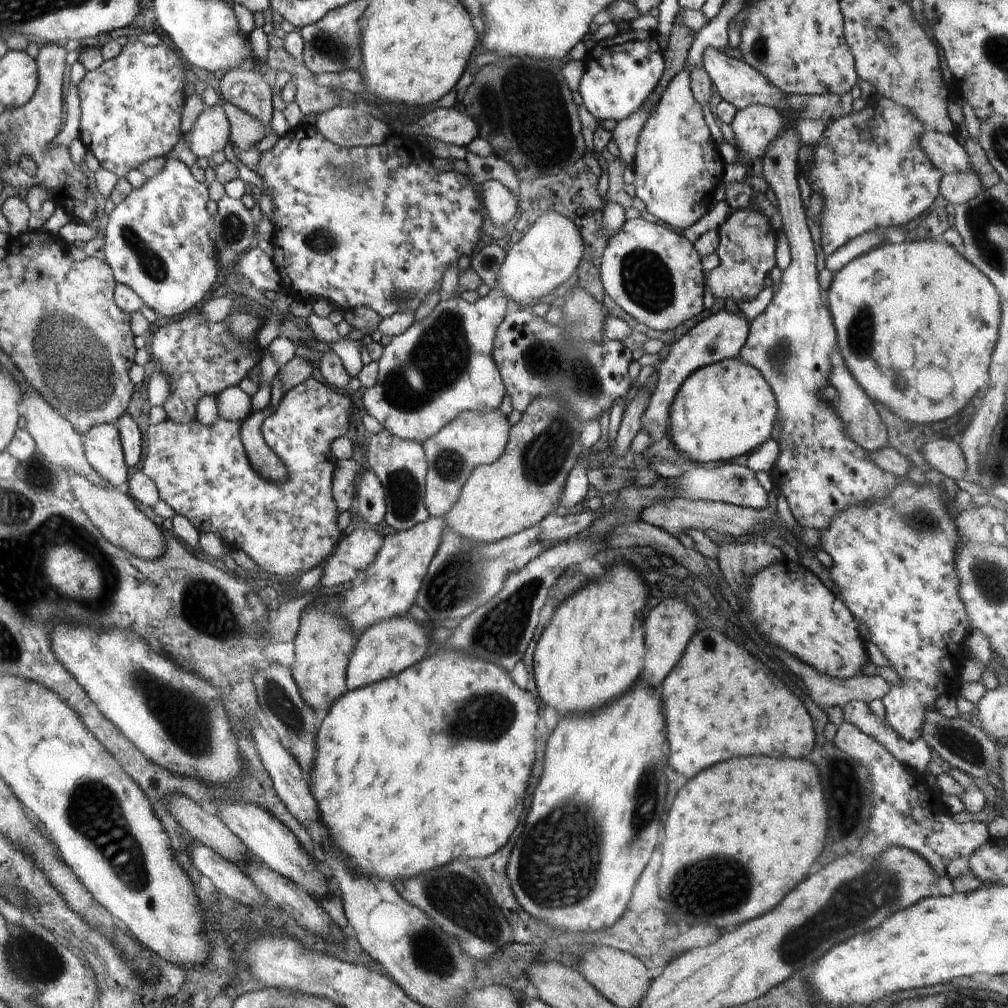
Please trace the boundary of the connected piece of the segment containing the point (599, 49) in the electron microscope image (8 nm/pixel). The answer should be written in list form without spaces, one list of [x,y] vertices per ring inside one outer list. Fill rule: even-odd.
[[[638,29],[618,31],[611,38],[595,42],[582,62],[586,72],[578,92],[586,109],[599,122],[620,122],[632,116],[658,86],[665,67],[658,33]]]

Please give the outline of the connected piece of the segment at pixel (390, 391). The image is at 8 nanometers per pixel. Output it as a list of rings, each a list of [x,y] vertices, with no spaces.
[[[496,286],[474,304],[462,297],[440,301],[420,322],[393,336],[378,360],[376,386],[365,390],[367,413],[402,440],[423,443],[463,411],[499,408],[507,390],[492,358],[496,328],[510,301]]]

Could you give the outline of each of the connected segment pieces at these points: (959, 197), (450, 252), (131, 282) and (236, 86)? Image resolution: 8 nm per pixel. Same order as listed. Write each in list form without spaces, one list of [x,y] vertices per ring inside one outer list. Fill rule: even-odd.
[[[974,171],[943,175],[939,186],[941,197],[954,206],[966,204],[969,200],[976,198],[983,190],[982,182]]]
[[[305,125],[290,129],[283,136],[279,137],[278,142],[273,148],[266,152],[261,152],[260,162],[256,166],[256,174],[262,178],[266,194],[270,196],[272,204],[274,204],[274,218],[272,223],[274,226],[274,237],[272,239],[272,262],[281,278],[281,286],[288,292],[290,296],[301,301],[309,302],[316,298],[325,298],[330,301],[335,308],[343,311],[354,310],[354,308],[368,307],[375,310],[381,318],[388,318],[392,314],[398,312],[412,312],[415,314],[418,306],[424,298],[433,290],[438,290],[442,282],[444,272],[453,264],[458,262],[461,256],[466,255],[473,258],[473,252],[476,244],[480,241],[482,229],[480,228],[486,218],[485,209],[482,205],[478,188],[471,179],[467,179],[466,173],[452,171],[438,172],[433,166],[433,162],[424,158],[422,150],[412,149],[412,146],[406,146],[402,140],[392,140],[389,136],[382,144],[370,147],[339,147],[326,140],[322,134],[309,136]],[[358,164],[362,168],[362,176],[366,180],[366,188],[362,186],[362,194],[354,194],[350,190],[346,190],[346,184],[342,184],[340,174],[344,172],[344,167]]]
[[[168,156],[162,172],[148,178],[140,188],[132,189],[108,216],[103,234],[105,262],[111,265],[117,282],[132,288],[145,306],[161,316],[170,318],[192,310],[220,282],[216,248],[210,237],[211,216],[206,210],[208,200],[208,185],[198,182],[182,160]]]
[[[257,65],[238,66],[230,72],[225,72],[220,80],[222,100],[230,102],[242,112],[248,112],[252,118],[260,118],[269,133],[272,122],[272,85],[262,77]]]

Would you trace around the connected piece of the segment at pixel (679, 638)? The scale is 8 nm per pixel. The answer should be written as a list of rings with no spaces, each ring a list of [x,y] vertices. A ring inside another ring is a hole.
[[[676,596],[660,602],[650,610],[647,616],[648,618],[645,618],[644,624],[642,624],[647,653],[644,656],[645,661],[640,678],[644,682],[648,682],[650,688],[655,688],[662,684],[668,673],[678,664],[680,657],[686,650],[686,645],[696,633],[696,616],[686,600],[680,600]]]

